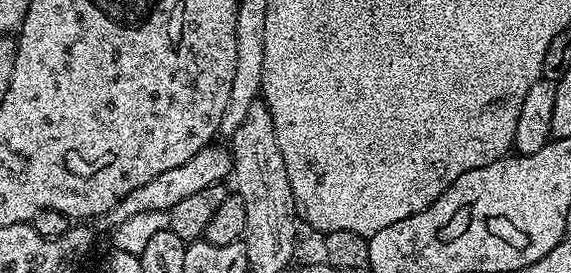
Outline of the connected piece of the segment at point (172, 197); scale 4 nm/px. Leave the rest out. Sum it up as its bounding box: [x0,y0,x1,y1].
[102,145,232,229]

